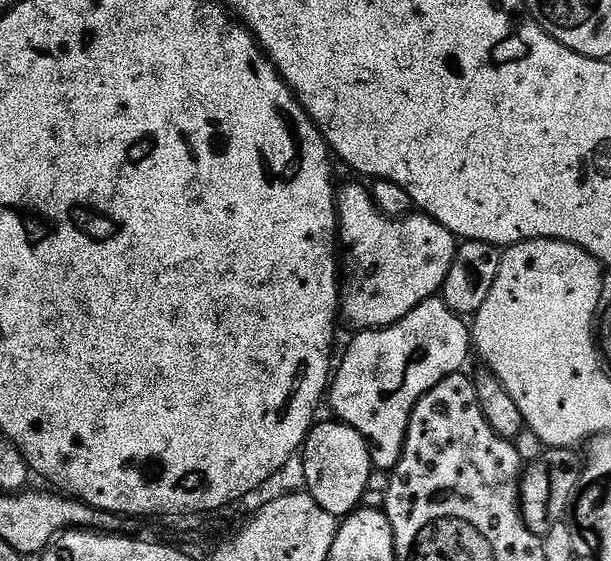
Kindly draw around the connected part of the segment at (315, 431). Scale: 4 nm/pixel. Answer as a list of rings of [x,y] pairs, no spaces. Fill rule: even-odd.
[[[329,419],[313,424],[308,438],[304,440],[302,458],[304,457],[304,481],[306,491],[322,507],[322,511],[330,511],[337,519],[361,508],[364,492],[372,481],[374,466],[372,451],[368,440],[354,427],[343,421]]]

